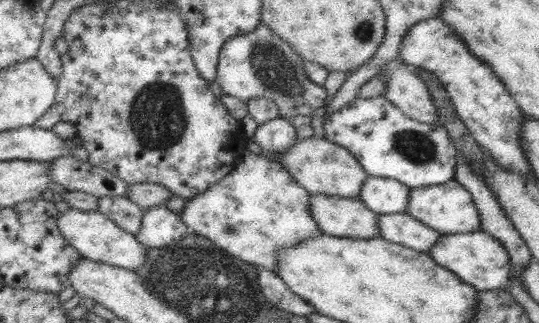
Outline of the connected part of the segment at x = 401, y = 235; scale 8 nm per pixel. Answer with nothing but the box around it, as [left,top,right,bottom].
[379,213,445,252]

